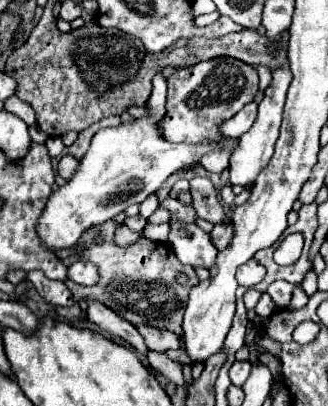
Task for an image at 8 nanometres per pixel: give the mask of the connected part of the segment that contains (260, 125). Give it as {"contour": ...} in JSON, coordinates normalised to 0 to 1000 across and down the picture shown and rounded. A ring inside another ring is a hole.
{"contour":[[[875,160],[851,165],[851,170],[832,170],[832,204],[814,214],[808,239],[790,254],[790,278],[784,278],[777,308],[735,337],[735,352],[729,352],[723,372],[704,382],[704,397],[698,397],[698,411],[692,411],[704,456],[753,461],[759,451],[771,451],[784,426],[796,426],[802,406],[814,406],[814,397],[826,392],[826,377],[838,377],[838,347],[851,337],[863,259],[869,259],[869,234],[875,234],[881,204],[887,204],[887,175],[881,175]]]}

